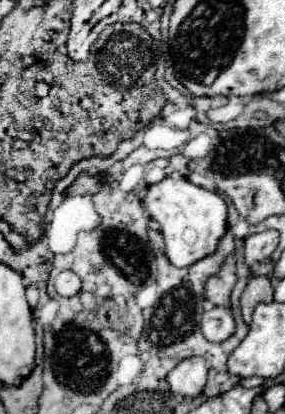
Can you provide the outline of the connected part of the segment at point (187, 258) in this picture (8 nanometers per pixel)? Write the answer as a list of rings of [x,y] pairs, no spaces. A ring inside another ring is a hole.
[[[168,176],[162,182],[148,186],[142,204],[152,220],[160,224],[160,232],[166,242],[166,256],[176,268],[192,266],[198,260],[212,256],[218,250],[218,244],[228,228],[228,206],[224,198],[192,184],[184,176]]]

